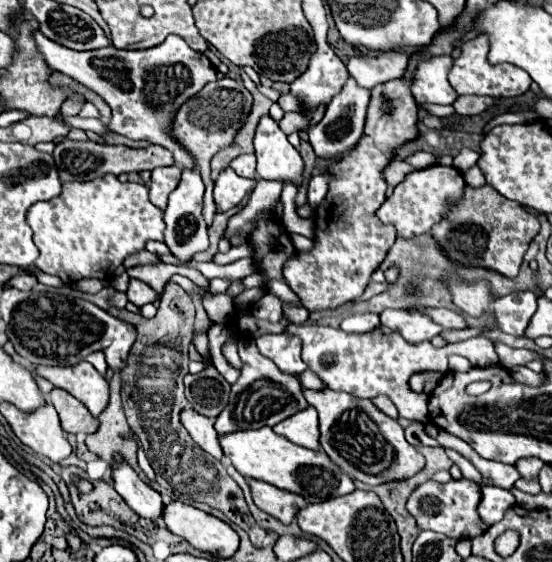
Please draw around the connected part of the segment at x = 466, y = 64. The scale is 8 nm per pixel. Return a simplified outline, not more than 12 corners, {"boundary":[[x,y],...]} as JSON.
{"boundary":[[484,35],[462,43],[448,71],[458,95],[518,97],[532,79],[490,65]]}

